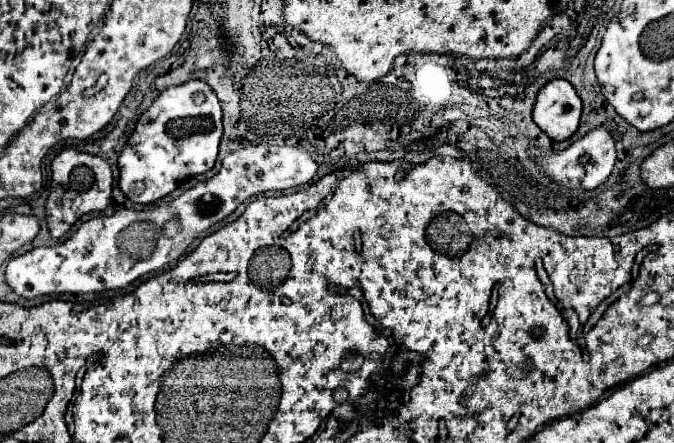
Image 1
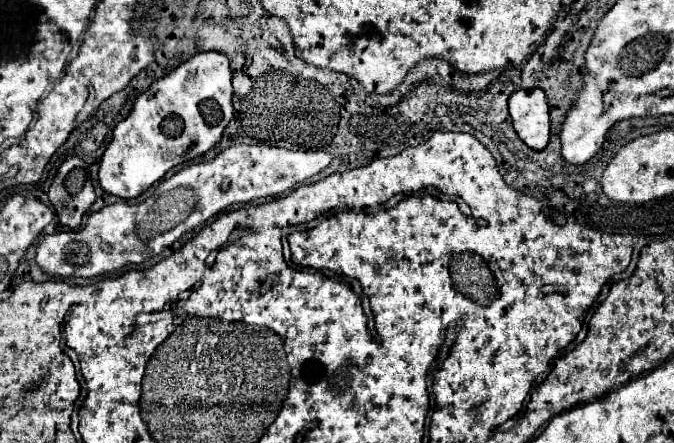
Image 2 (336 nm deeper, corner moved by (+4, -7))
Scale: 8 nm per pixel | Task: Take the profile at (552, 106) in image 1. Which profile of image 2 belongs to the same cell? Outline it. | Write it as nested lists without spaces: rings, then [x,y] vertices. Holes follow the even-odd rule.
[[[518,90],[508,100],[514,130],[532,150],[544,150],[550,138],[550,104],[544,90]]]

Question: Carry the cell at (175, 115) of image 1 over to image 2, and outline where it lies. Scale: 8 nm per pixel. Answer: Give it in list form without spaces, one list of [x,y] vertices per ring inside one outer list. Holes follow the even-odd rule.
[[[200,52],[190,60],[182,62],[168,76],[156,80],[146,92],[136,98],[136,104],[126,120],[122,120],[112,136],[112,142],[104,150],[100,160],[98,180],[104,192],[118,198],[136,198],[146,192],[154,182],[162,180],[168,170],[190,162],[198,156],[210,152],[222,138],[224,128],[232,120],[232,68],[224,54],[220,52]]]

